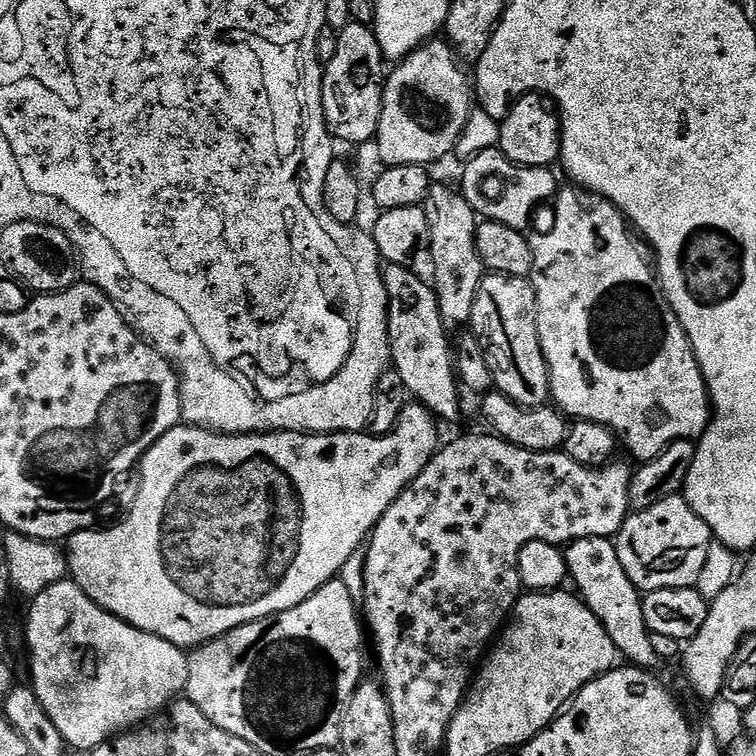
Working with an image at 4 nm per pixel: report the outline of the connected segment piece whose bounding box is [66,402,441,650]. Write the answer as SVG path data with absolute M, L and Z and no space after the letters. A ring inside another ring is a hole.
M408 402L405 403L395 430L385 436L364 432L251 432L248 436L226 436L223 432L212 432L209 428L172 428L162 434L162 438L158 438L154 446L150 446L150 450L140 461L140 489L136 492L132 509L130 504L123 519L99 530L75 532L68 537L66 555L71 579L76 581L79 588L99 608L105 608L110 614L127 624L133 624L138 630L158 635L166 642L177 644L185 650L225 636L230 630L243 624L265 620L267 616L277 616L279 612L298 606L328 580L335 580L341 575L340 571L347 566L348 559L356 551L361 551L362 545L371 537L373 528L386 514L386 510L390 510L392 503L412 485L414 478L418 478L422 470L426 470L432 457L436 455L441 443L440 432L436 427L436 417L423 404Z

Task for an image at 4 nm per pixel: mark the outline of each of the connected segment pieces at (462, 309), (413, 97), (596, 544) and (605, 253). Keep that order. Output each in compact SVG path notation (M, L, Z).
M440 182L433 183L423 202L428 223L427 247L432 247L432 276L430 283L436 290L438 310L449 329L459 324L467 325L472 319L474 298L478 298L480 283L484 281L486 269L480 251L476 249L476 211L455 187L447 188Z
M433 38L426 44L415 48L404 60L395 65L396 68L387 73L382 98L382 118L378 122L374 147L380 155L384 168L394 166L414 166L423 164L432 166L435 160L443 156L451 157L456 151L458 138L462 138L462 130L466 130L466 122L474 110L474 88L470 76L463 72L461 61L453 47L444 38Z
M587 536L574 540L563 549L571 583L576 583L575 591L593 614L602 622L606 634L610 634L610 642L614 642L617 653L624 656L629 665L645 670L656 670L661 667L658 654L654 654L654 646L650 643L652 633L646 626L646 618L642 614L642 593L630 582L626 570L622 570L622 562L618 558L615 543L606 536Z
M579 186L561 187L555 197L556 221L549 232L541 236L532 236L532 274L531 281L536 291L536 321L538 322L538 338L542 346L544 361L548 363L548 387L550 396L558 405L561 412L573 421L589 420L595 424L606 426L616 433L619 443L628 447L632 456L637 456L637 461L653 460L663 448L675 440L695 441L708 428L710 419L710 401L708 387L704 381L702 370L696 361L694 350L690 346L688 336L682 330L674 310L668 304L663 290L658 283L655 271L644 261L638 245L632 241L633 233L630 231L629 221L605 196L597 196L595 192L587 191Z

